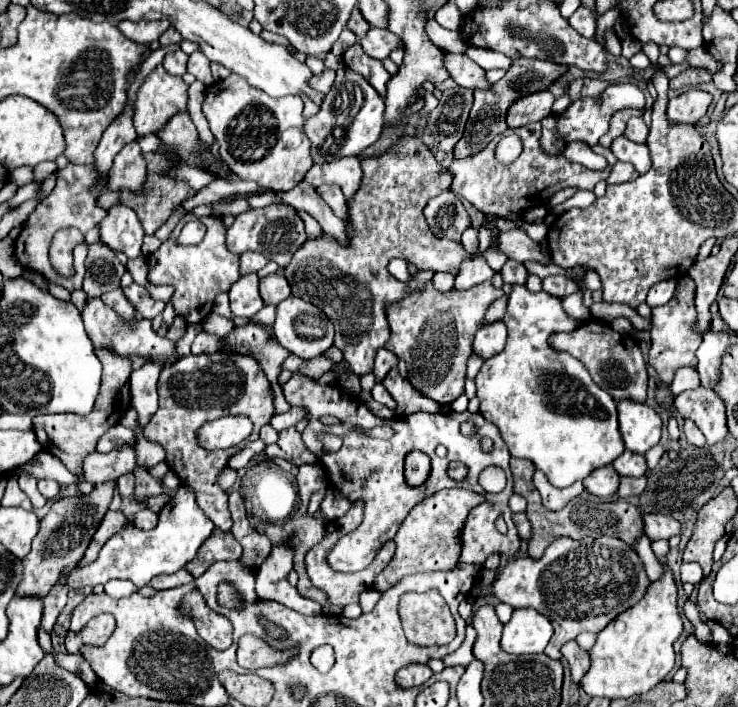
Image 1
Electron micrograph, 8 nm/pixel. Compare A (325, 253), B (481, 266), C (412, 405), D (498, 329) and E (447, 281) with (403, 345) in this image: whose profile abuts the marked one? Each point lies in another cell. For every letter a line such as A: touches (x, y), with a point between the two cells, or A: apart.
A: touches (387, 318)
B: touches (471, 287)
C: touches (424, 393)
D: touches (474, 336)
E: touches (438, 289)

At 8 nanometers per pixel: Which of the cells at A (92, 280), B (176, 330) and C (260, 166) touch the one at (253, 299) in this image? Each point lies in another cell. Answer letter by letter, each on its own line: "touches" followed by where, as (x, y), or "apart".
A: apart
B: apart
C: apart

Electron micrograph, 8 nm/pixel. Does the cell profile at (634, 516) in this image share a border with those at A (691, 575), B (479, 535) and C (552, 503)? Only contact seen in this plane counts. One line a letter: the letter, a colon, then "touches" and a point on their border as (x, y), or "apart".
A: apart
B: touches (512, 481)
C: touches (541, 498)

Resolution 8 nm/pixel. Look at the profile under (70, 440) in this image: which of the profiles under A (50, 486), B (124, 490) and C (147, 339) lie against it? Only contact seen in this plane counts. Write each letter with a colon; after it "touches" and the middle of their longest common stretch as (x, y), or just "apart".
A: apart
B: apart
C: touches (118, 354)

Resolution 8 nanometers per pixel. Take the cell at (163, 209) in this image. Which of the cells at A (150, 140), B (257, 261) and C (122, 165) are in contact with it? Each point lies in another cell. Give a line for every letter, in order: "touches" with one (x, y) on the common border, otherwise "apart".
A: touches (151, 151)
B: apart
C: touches (145, 180)

